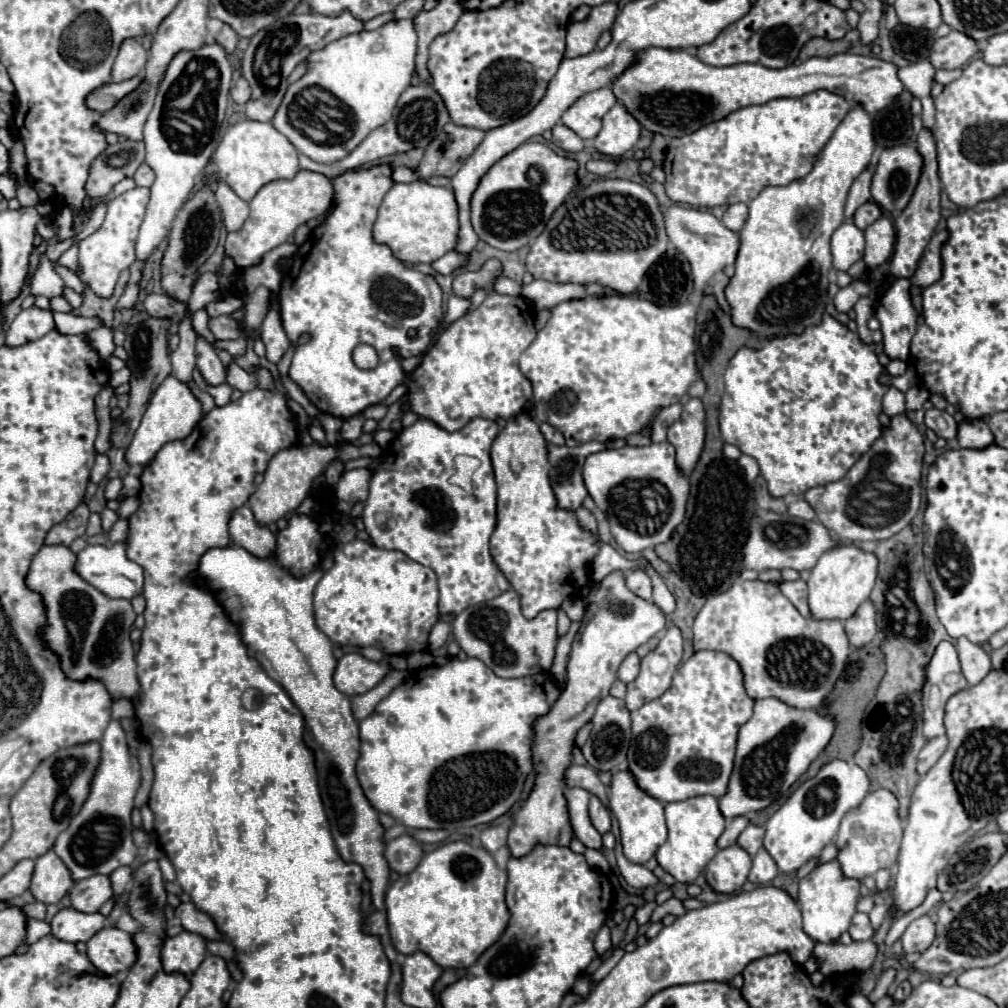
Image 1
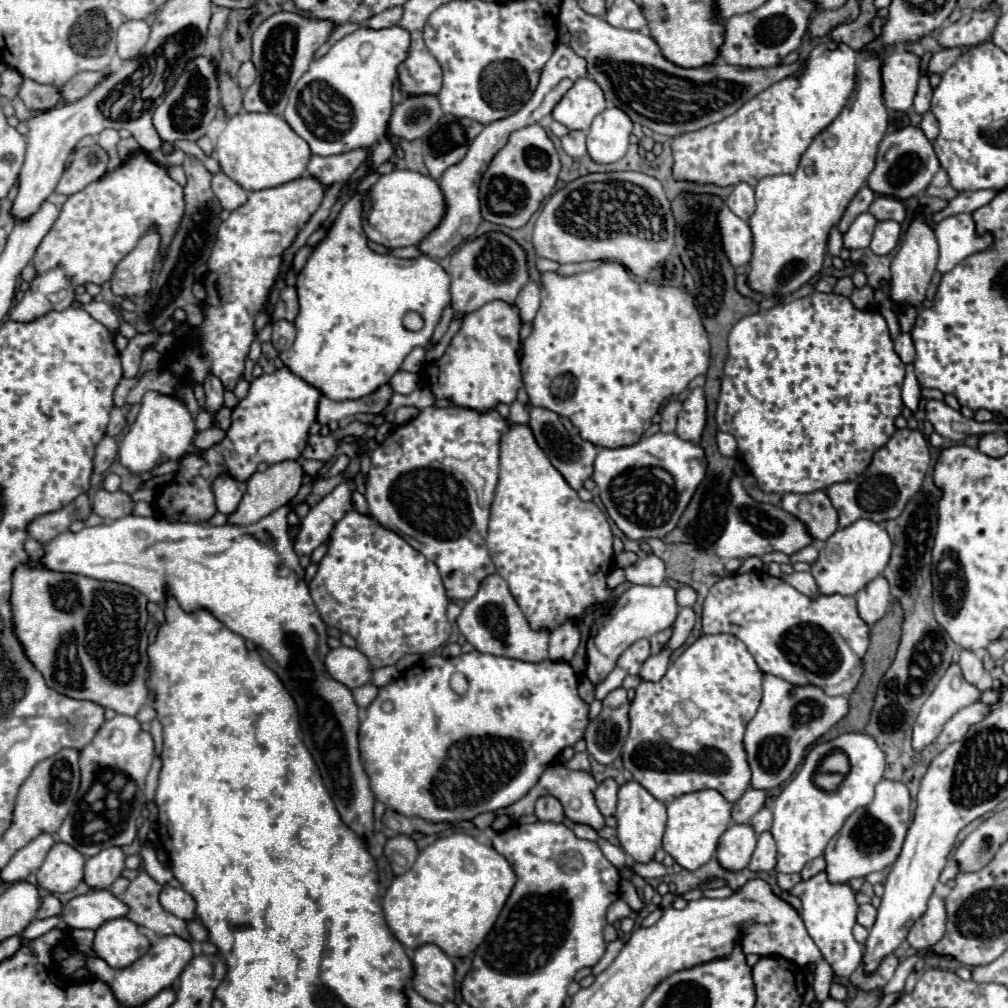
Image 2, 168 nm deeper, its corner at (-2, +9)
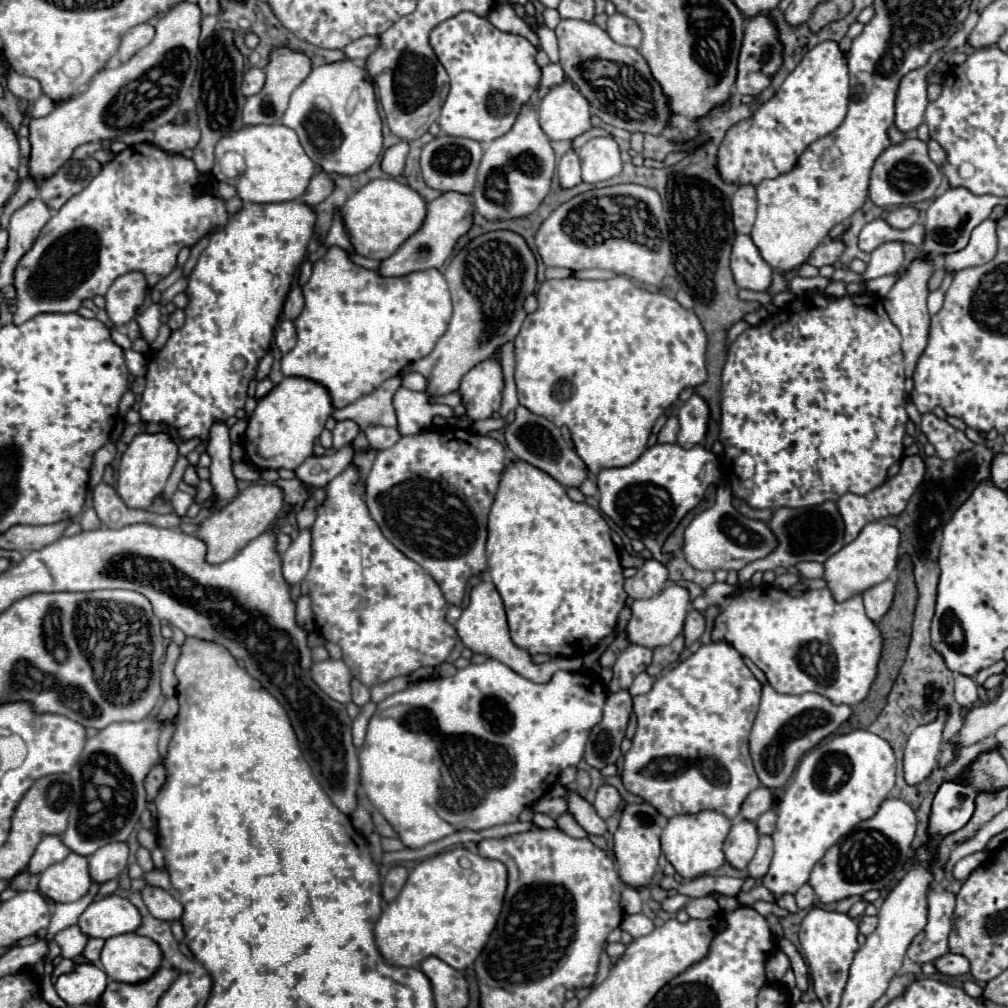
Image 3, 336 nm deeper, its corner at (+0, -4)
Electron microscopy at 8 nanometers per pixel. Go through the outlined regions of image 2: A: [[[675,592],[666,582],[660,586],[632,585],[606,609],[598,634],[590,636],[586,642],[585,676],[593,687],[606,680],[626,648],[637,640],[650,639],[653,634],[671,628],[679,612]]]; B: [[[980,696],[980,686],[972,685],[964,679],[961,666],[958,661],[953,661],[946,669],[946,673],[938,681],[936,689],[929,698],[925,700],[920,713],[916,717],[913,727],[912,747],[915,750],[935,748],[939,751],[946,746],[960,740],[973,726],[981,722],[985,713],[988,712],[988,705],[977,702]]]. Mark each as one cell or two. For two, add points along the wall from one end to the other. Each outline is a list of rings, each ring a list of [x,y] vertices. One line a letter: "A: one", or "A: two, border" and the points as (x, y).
A: one
B: two, border (976, 701), (956, 711), (943, 724), (932, 742), (932, 746)

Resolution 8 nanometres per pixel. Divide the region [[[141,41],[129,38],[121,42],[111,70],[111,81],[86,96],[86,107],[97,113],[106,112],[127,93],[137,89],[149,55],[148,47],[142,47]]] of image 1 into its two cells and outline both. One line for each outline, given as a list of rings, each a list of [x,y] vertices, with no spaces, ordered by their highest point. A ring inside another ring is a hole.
[[[140,38],[123,40],[118,50],[111,70],[111,80],[126,81],[141,76],[148,59],[148,47],[142,47]]]
[[[141,76],[120,82],[111,80],[88,94],[85,105],[90,108],[90,110],[97,111],[97,113],[106,112],[108,109],[114,108],[114,105],[116,105],[122,97],[127,95],[127,93],[137,89],[141,81]]]

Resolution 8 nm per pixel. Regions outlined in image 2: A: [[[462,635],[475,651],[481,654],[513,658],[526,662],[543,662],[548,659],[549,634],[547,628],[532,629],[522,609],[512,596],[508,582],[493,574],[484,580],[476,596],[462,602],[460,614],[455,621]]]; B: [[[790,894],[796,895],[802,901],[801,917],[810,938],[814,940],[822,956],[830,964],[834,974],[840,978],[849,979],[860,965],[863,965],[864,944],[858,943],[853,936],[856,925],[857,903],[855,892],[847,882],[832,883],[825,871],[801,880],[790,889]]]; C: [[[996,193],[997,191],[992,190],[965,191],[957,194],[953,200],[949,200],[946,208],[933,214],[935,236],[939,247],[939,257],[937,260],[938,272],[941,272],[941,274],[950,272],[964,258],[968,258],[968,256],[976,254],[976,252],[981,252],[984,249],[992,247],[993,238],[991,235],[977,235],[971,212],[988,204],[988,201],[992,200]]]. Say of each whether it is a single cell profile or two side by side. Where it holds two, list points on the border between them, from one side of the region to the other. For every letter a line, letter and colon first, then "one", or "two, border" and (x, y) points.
A: one
B: one
C: two, border (970, 213), (954, 213), (944, 216), (935, 223)

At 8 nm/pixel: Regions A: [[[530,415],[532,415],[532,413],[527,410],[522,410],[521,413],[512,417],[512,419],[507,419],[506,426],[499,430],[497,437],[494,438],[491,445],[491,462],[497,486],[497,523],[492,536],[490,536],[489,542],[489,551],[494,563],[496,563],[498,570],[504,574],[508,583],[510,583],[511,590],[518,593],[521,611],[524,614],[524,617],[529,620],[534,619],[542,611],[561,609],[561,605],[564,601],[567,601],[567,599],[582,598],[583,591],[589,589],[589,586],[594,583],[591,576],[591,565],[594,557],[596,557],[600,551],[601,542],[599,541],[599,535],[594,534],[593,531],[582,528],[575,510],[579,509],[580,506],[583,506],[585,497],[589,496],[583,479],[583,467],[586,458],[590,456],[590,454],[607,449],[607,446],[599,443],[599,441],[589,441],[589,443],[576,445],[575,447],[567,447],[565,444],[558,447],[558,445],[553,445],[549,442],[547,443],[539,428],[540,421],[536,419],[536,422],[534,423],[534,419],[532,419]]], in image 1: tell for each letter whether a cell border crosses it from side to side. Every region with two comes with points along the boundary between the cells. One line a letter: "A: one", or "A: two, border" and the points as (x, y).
A: two, border (547, 443), (548, 475), (557, 505), (574, 511)

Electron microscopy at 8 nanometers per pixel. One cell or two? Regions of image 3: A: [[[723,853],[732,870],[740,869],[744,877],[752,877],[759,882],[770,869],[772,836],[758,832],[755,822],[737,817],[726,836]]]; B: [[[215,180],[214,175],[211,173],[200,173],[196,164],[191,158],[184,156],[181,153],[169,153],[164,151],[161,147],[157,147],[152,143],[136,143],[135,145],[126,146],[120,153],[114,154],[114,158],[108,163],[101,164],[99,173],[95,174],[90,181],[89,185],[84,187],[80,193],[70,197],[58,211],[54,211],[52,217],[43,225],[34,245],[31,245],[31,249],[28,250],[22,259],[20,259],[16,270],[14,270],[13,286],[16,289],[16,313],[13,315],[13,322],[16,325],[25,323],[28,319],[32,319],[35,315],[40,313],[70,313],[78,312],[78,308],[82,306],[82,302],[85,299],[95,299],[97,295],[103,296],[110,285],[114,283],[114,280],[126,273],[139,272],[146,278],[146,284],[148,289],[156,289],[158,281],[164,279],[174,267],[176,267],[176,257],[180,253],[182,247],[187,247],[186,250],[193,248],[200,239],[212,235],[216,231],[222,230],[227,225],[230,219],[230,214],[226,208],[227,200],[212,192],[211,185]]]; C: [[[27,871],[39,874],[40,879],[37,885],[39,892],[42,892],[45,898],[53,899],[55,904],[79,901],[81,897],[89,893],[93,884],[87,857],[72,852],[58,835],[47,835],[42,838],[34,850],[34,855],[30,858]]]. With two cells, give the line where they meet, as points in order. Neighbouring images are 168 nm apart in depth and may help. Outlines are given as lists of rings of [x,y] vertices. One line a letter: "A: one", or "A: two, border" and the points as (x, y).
A: two, border (760, 833), (754, 854), (743, 871)
B: one
C: two, border (73, 852), (70, 852), (61, 860), (50, 864), (39, 874)

